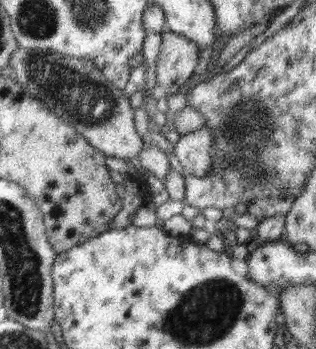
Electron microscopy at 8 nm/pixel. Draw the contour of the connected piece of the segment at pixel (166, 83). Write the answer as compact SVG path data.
M169 29L161 34L162 42L155 65L156 83L165 87L166 94L171 96L190 81L193 69L197 67L200 49L185 36Z

